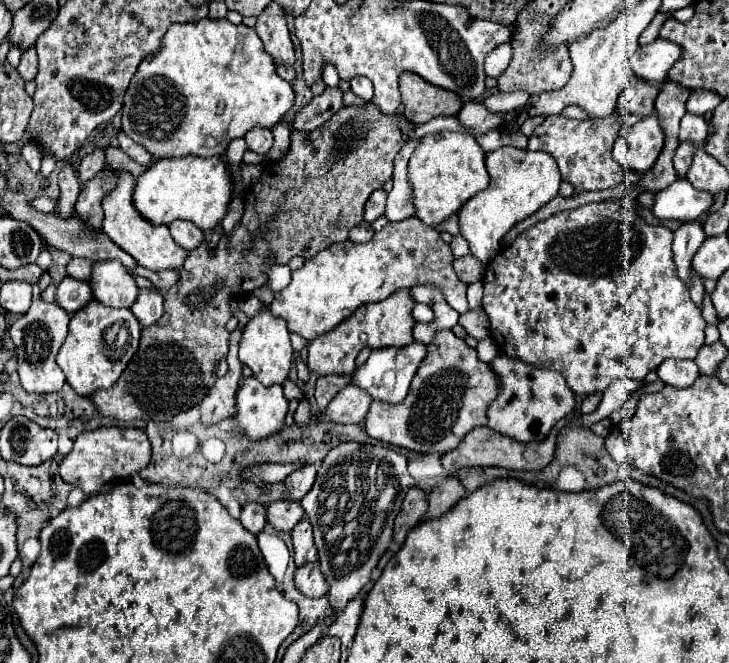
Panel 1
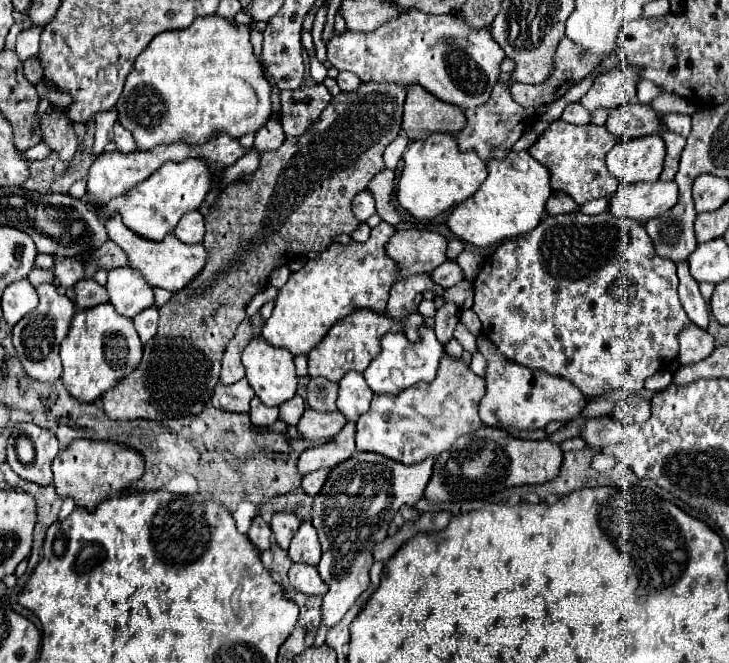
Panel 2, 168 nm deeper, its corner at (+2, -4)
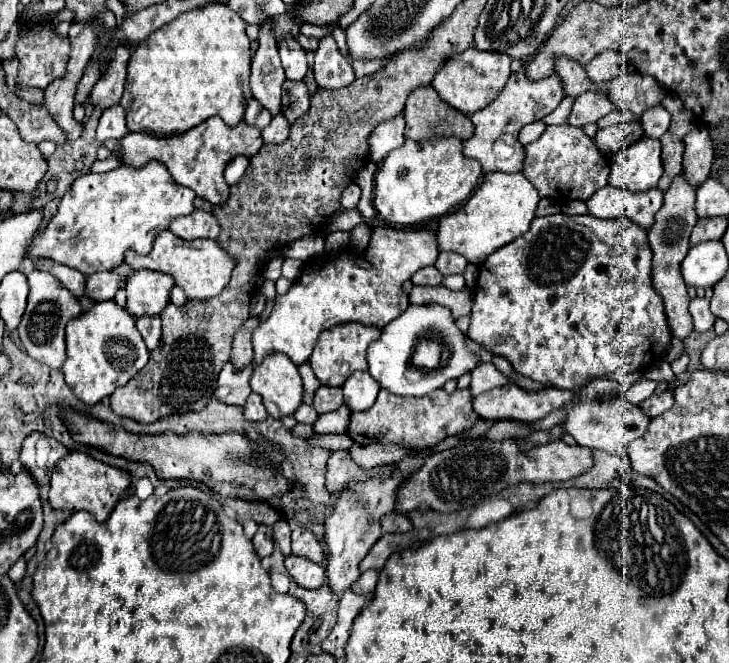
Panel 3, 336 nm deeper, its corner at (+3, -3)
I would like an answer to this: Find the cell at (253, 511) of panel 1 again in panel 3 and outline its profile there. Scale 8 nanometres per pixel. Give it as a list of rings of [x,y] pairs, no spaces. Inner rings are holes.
[[[258,525],[256,535],[252,537],[254,549],[260,557],[268,557],[274,551],[274,539],[272,539],[272,531],[266,525]]]

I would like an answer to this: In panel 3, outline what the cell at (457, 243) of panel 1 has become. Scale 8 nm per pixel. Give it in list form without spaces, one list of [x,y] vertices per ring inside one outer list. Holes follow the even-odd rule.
[[[442,251],[434,265],[440,269],[440,273],[444,273],[444,275],[454,275],[454,273],[464,273],[468,261],[466,261],[460,253]]]

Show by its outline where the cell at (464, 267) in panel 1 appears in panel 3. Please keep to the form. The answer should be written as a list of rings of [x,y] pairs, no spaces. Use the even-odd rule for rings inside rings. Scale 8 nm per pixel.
[[[434,265],[416,271],[412,277],[414,285],[442,285],[442,281],[444,281],[444,275]]]

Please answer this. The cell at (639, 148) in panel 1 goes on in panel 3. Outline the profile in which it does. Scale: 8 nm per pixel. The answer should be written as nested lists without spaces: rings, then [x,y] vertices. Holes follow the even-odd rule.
[[[642,137],[622,149],[614,161],[608,183],[628,191],[644,191],[656,187],[662,175],[662,147],[658,139]]]

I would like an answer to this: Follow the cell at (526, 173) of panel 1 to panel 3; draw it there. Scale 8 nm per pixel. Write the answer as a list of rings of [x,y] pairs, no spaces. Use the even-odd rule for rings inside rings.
[[[522,171],[486,173],[480,187],[464,205],[440,219],[440,227],[436,231],[440,241],[440,251],[456,251],[464,255],[468,263],[474,263],[474,265],[484,263],[490,253],[494,253],[502,245],[514,241],[524,231],[528,231],[528,225],[534,219],[538,201],[540,201],[540,193],[524,177]]]

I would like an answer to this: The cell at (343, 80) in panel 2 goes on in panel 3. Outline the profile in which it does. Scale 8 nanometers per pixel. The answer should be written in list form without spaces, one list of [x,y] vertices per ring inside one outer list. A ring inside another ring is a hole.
[[[332,37],[320,39],[314,57],[314,75],[316,75],[316,83],[324,89],[346,87],[356,79],[348,61],[340,57],[340,51],[336,49],[336,41]]]

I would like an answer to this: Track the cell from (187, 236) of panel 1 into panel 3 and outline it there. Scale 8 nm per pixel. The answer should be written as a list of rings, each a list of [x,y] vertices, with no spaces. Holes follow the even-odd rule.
[[[194,209],[186,217],[176,217],[170,225],[170,231],[180,239],[192,241],[192,239],[198,239],[198,237],[216,239],[218,233],[220,233],[220,227],[218,227],[218,221],[212,219],[212,213]]]

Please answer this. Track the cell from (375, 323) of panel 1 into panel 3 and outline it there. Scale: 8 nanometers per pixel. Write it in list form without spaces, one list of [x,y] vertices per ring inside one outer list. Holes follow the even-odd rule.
[[[342,323],[338,327],[326,329],[320,337],[318,343],[310,355],[310,365],[316,373],[316,377],[320,379],[322,385],[326,387],[342,387],[346,377],[352,375],[354,371],[364,371],[368,369],[366,363],[366,349],[372,341],[376,341],[380,337],[380,329],[372,327],[372,325],[362,325],[362,323]]]

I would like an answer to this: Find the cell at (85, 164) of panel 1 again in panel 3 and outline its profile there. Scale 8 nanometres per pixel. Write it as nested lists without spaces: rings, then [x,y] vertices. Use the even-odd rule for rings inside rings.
[[[120,49],[120,53],[116,53],[116,57],[112,59],[112,65],[108,65],[108,73],[104,73],[104,77],[100,77],[100,81],[94,85],[94,89],[90,93],[90,103],[94,107],[100,107],[104,111],[110,105],[120,103],[124,83],[126,83],[128,59],[130,59],[128,49]]]

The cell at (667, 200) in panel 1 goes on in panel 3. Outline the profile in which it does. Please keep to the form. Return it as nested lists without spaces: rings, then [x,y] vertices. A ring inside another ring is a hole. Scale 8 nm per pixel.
[[[606,185],[598,189],[588,201],[588,213],[600,219],[624,217],[638,223],[642,229],[652,225],[654,213],[662,207],[664,193],[654,187],[648,191],[626,191],[620,187]]]

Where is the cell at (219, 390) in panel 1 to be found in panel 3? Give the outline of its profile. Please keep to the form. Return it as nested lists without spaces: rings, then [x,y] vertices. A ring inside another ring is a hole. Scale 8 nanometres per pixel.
[[[250,317],[244,321],[244,325],[240,325],[240,329],[234,335],[234,343],[232,343],[232,365],[234,369],[244,369],[246,365],[252,363],[254,353],[252,353],[252,331],[258,327],[258,319]]]

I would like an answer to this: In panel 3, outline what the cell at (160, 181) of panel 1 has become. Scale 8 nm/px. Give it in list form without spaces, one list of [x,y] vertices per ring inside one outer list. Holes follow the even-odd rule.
[[[150,161],[142,169],[118,167],[100,175],[84,173],[62,197],[58,213],[48,223],[44,235],[36,233],[28,257],[34,263],[42,257],[54,259],[84,275],[108,271],[124,261],[128,247],[140,255],[152,251],[156,237],[168,229],[174,217],[194,211],[194,199],[196,193],[190,187],[178,185],[160,161]]]

